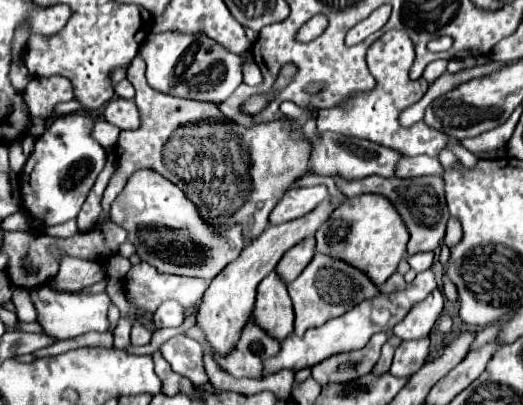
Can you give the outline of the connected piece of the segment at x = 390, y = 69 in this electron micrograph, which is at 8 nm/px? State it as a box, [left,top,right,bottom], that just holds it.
[317,30,451,156]

